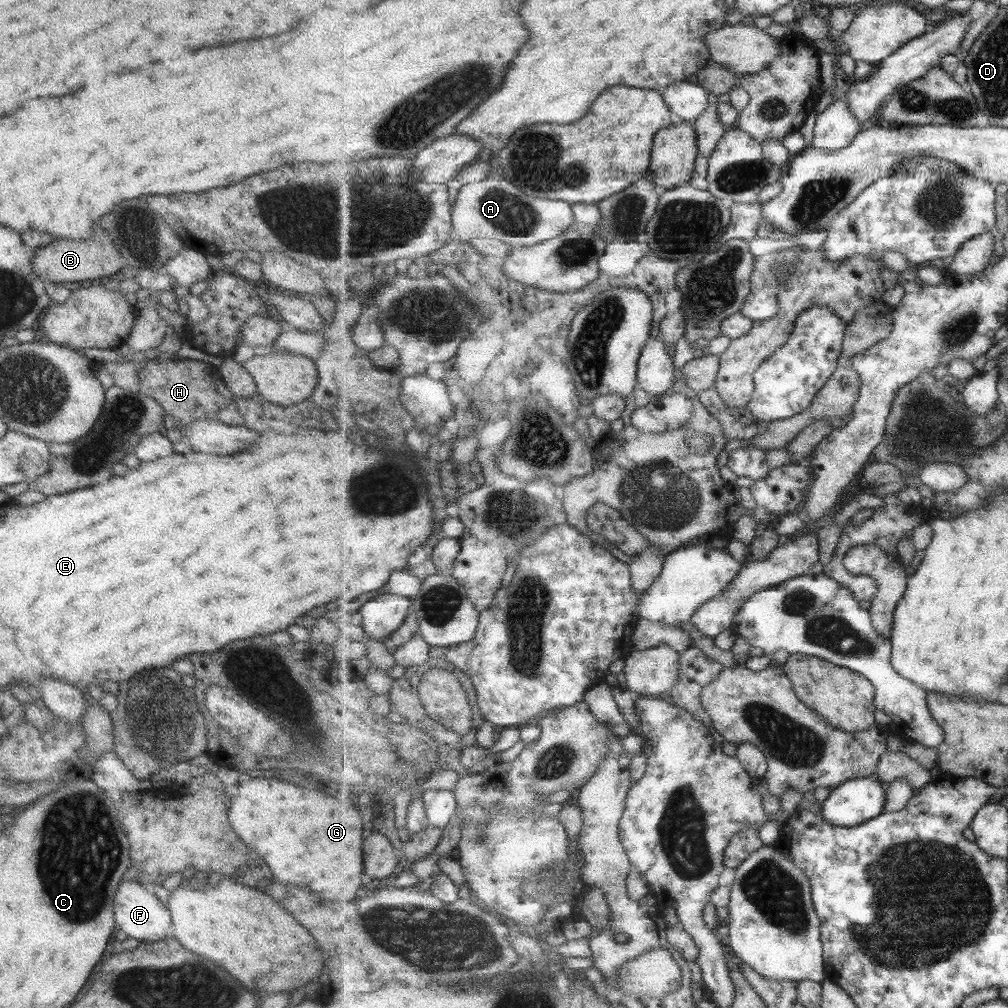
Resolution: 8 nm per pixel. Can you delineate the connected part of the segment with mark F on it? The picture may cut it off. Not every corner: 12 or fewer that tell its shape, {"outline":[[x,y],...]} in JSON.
{"outline":[[135,880],[113,894],[113,918],[129,938],[171,935],[170,912]]}

